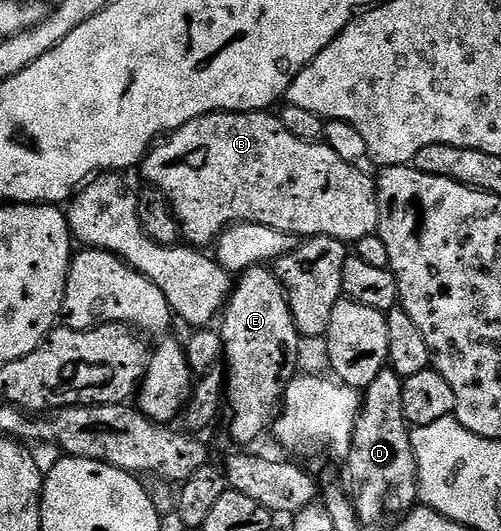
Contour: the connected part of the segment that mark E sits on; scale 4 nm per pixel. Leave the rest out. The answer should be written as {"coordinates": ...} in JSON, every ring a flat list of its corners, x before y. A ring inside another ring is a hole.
{"coordinates":[[269,265,254,266,233,283,221,322,230,434,242,445,239,447,246,448,273,422,275,425,285,390,296,375,303,337,298,333,286,289]]}

